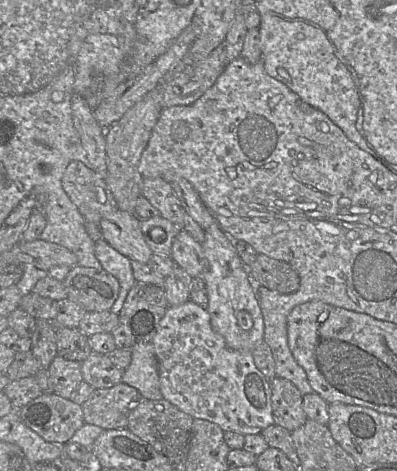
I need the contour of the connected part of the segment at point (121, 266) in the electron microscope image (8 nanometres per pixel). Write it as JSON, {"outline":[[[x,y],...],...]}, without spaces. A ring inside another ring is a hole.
{"outline":[[[104,239],[95,242],[95,256],[102,268],[113,275],[123,289],[131,289],[137,282],[133,276],[131,260],[111,247]]]}

